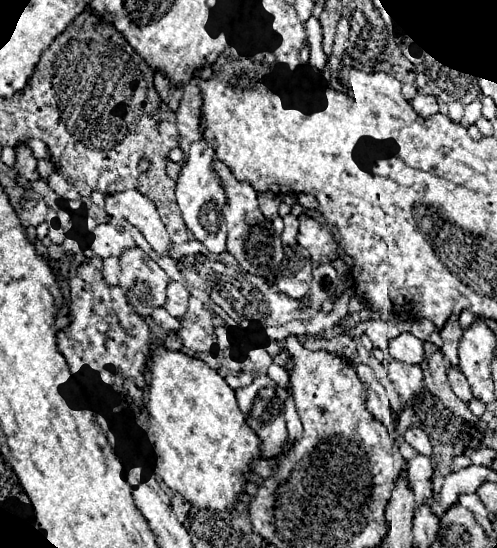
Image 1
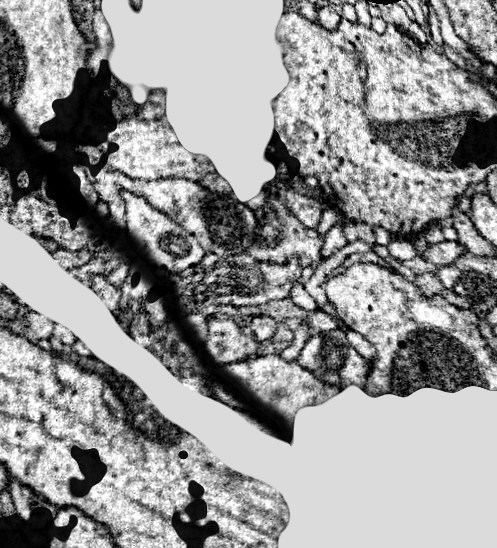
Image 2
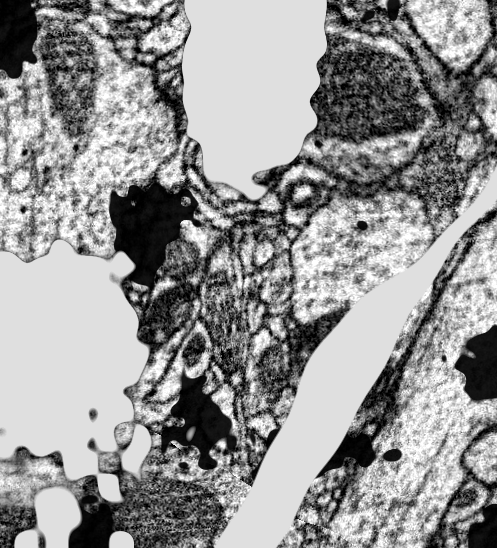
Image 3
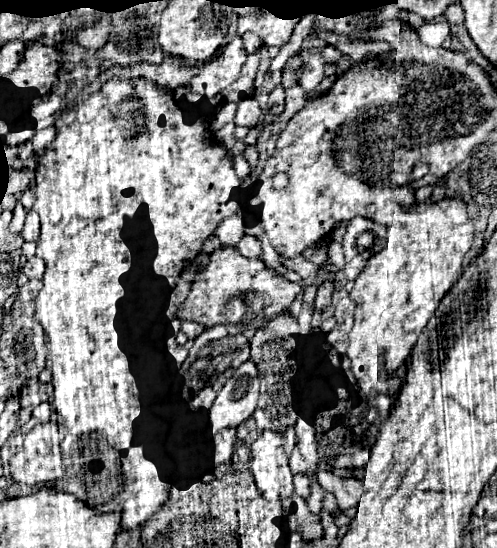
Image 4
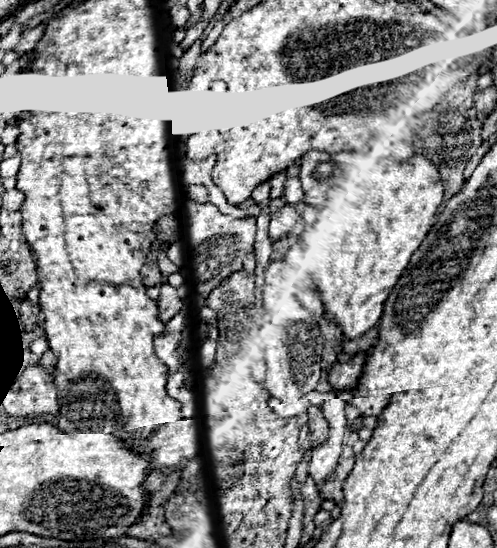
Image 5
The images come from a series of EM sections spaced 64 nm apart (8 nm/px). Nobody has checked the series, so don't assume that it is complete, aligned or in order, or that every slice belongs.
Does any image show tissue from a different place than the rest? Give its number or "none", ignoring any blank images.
none

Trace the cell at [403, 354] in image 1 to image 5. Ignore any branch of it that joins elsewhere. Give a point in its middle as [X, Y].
[179, 14]

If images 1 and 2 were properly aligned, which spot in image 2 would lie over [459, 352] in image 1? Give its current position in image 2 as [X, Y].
[473, 229]

